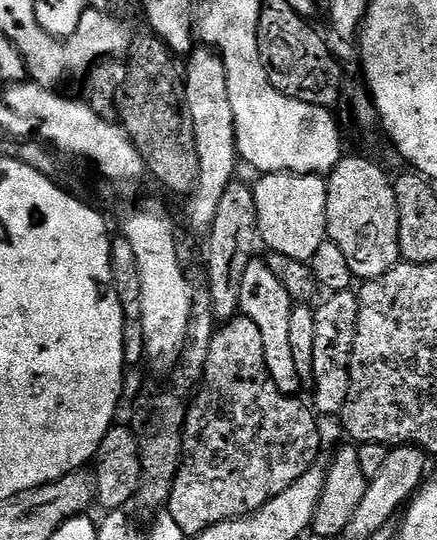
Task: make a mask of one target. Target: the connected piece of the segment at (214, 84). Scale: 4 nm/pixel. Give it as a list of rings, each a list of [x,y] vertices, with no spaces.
[[[209,48],[194,49],[188,55],[189,63],[183,66],[185,83],[185,112],[195,136],[195,152],[199,160],[197,184],[189,191],[185,202],[185,222],[193,230],[208,231],[219,209],[223,192],[234,181],[233,174],[239,167],[235,116],[231,108],[231,96],[227,92],[227,72],[220,54]]]

